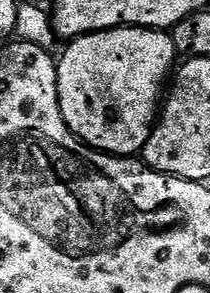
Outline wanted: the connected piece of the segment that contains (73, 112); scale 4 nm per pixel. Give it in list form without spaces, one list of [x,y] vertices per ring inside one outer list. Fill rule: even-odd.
[[[119,26],[117,30],[99,30],[97,34],[84,34],[73,39],[67,46],[70,47],[63,52],[62,59],[57,59],[56,65],[58,99],[68,128],[95,150],[115,156],[137,155],[146,146],[148,136],[154,131],[164,87],[176,66],[173,37],[165,30]]]

